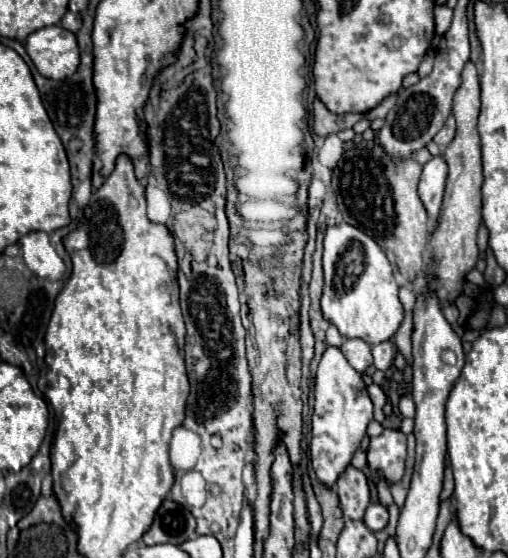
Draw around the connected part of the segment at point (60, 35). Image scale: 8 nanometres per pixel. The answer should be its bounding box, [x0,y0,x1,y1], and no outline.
[25,25,79,79]

